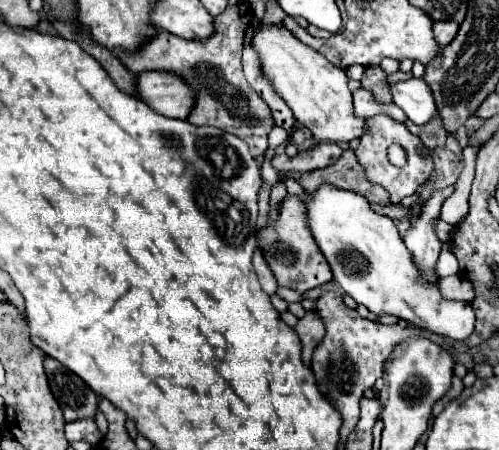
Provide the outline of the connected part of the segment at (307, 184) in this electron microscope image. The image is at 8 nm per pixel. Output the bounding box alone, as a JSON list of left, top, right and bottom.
[288,150,388,206]

